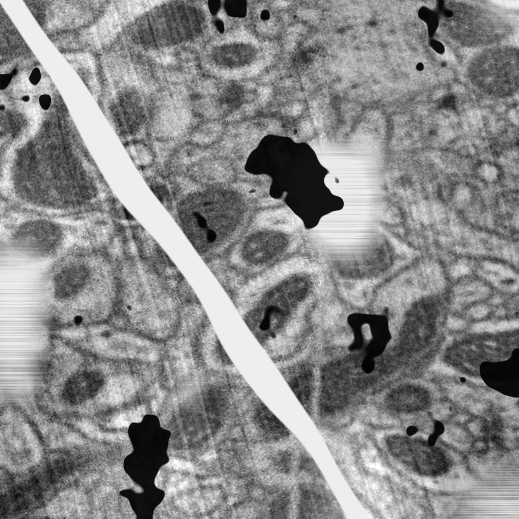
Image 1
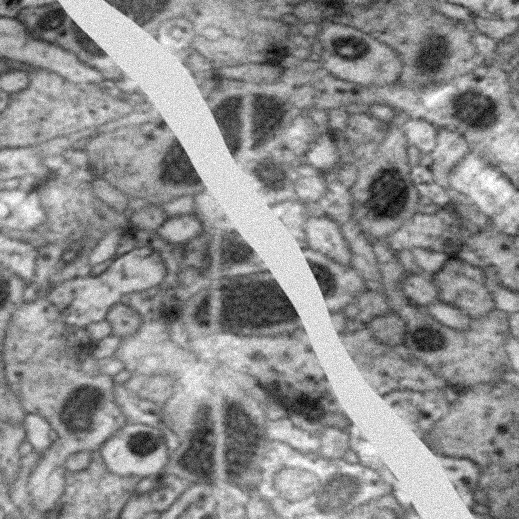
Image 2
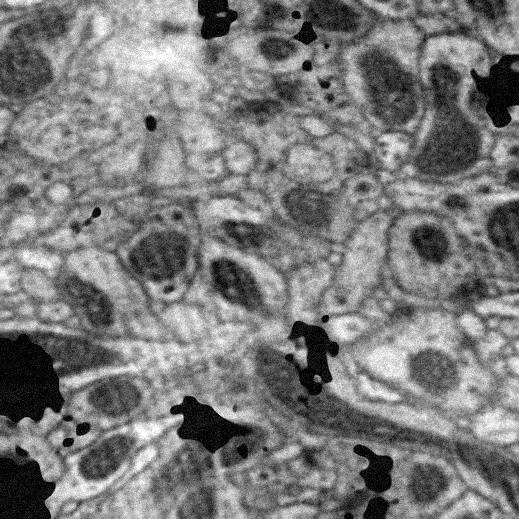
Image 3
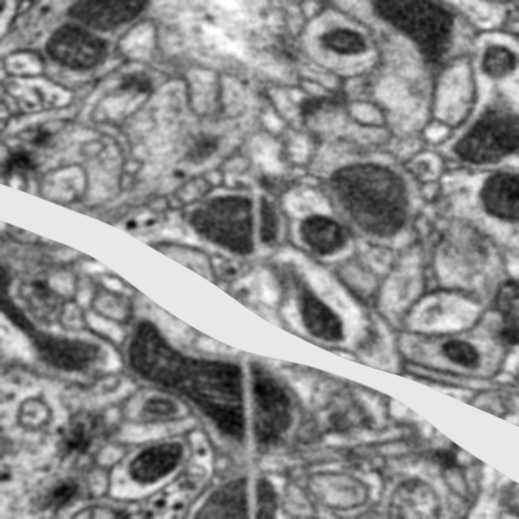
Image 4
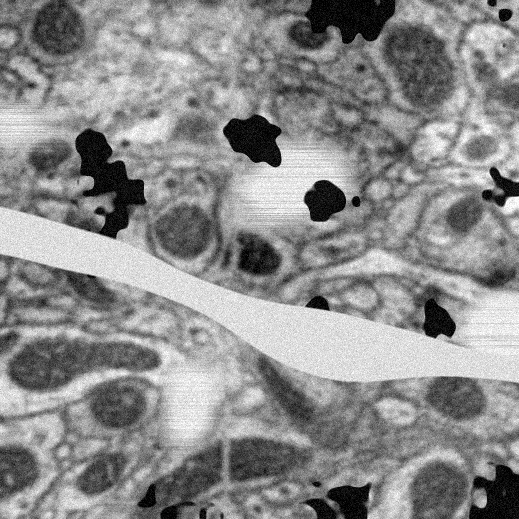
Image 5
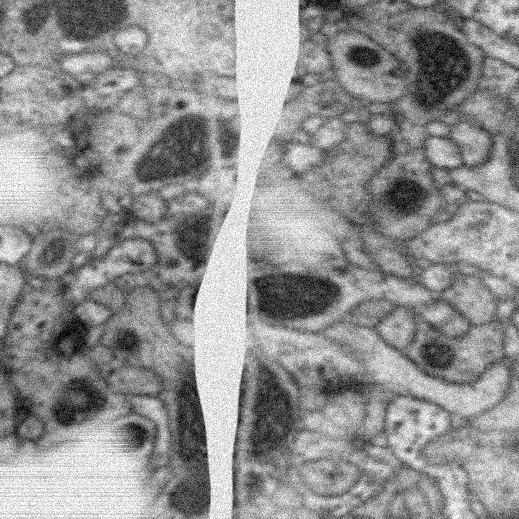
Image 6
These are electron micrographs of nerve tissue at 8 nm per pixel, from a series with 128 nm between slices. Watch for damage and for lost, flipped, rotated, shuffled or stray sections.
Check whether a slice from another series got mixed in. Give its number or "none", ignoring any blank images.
none

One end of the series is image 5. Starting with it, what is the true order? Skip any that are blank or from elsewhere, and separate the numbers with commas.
5, 3, 1, 4, 6, 2

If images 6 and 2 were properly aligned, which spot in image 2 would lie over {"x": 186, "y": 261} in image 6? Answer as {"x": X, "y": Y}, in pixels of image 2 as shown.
{"x": 191, "y": 275}

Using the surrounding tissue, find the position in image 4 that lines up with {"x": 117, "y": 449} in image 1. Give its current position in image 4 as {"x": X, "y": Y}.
{"x": 418, "y": 443}

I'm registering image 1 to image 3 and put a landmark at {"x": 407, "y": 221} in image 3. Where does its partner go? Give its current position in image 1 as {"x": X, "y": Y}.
{"x": 91, "y": 247}

